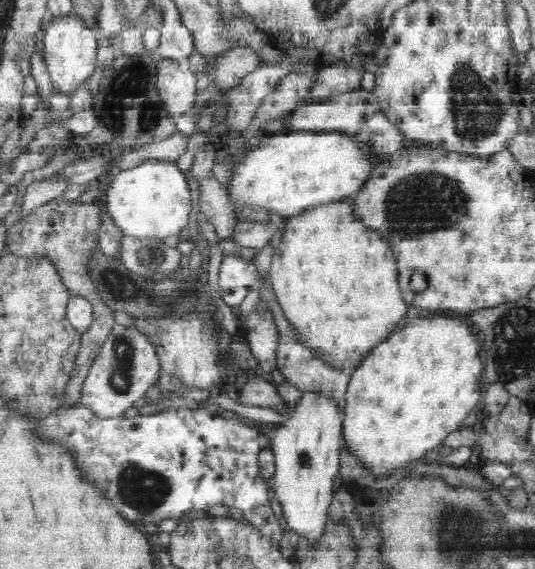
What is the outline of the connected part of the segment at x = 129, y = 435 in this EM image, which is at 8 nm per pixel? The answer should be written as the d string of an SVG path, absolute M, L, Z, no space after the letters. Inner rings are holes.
M78 402L74 407L59 407L46 417L36 420L40 437L52 437L64 447L70 447L84 477L102 487L112 505L129 521L142 524L145 528L157 527L160 521L171 517L181 518L190 509L208 509L213 505L236 507L256 530L260 530L267 538L278 544L284 529L274 518L274 509L270 505L267 481L260 474L259 431L252 425L246 425L237 419L226 419L220 412L212 413L207 407L195 409L167 409L155 415L135 417L115 417L104 419L96 415L90 408Z

